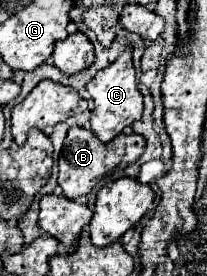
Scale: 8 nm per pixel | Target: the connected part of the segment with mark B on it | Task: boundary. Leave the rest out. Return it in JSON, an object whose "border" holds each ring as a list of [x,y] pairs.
{"border":[[[71,127],[65,137],[65,145],[61,149],[61,157],[59,157],[59,187],[63,189],[63,195],[67,199],[77,199],[81,195],[87,195],[97,185],[97,179],[101,179],[103,175],[119,167],[121,169],[129,167],[143,155],[143,151],[145,151],[145,139],[141,135],[121,133],[113,141],[101,143],[95,133],[83,127]]]}

